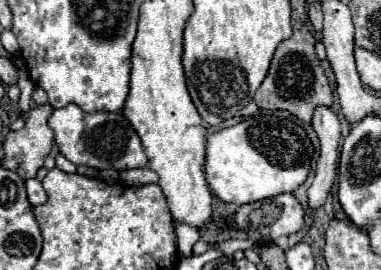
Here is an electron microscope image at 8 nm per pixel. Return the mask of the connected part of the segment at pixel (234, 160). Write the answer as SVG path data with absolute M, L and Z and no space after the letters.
M261 113L209 135L205 167L207 185L221 201L235 205L277 197L305 183L313 151L313 143L299 123L273 113Z

